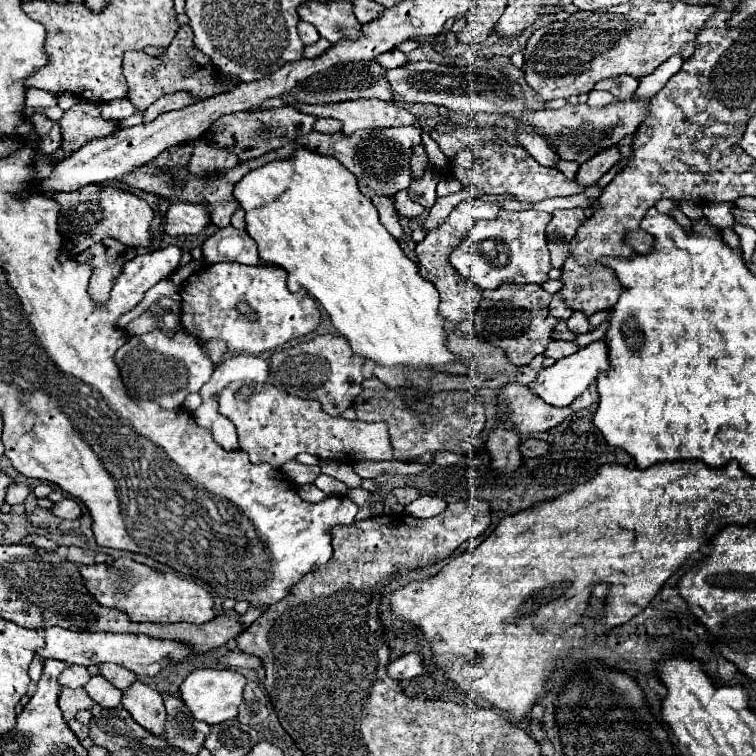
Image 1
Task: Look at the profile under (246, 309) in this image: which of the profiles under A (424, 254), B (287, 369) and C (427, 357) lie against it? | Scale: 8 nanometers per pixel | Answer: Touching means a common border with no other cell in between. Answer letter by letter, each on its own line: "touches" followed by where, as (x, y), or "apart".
A: apart
B: touches (283, 346)
C: touches (287, 284)

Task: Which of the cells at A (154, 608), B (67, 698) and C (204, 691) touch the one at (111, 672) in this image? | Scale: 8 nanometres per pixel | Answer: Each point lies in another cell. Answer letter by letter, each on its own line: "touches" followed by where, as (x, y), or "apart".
A: apart
B: apart
C: apart

